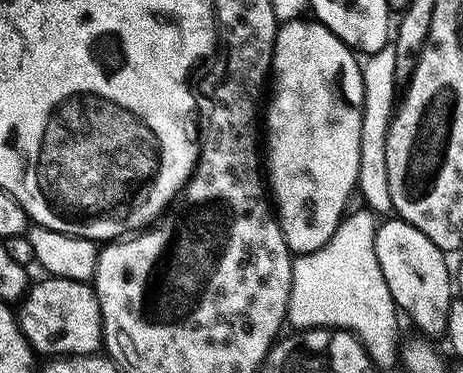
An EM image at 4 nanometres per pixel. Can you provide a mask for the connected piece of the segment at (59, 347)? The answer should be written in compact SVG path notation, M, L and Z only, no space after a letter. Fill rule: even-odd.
M48 276L43 280L29 289L18 310L20 327L32 349L40 356L99 355L104 350L104 321L95 289L87 282L65 278Z

